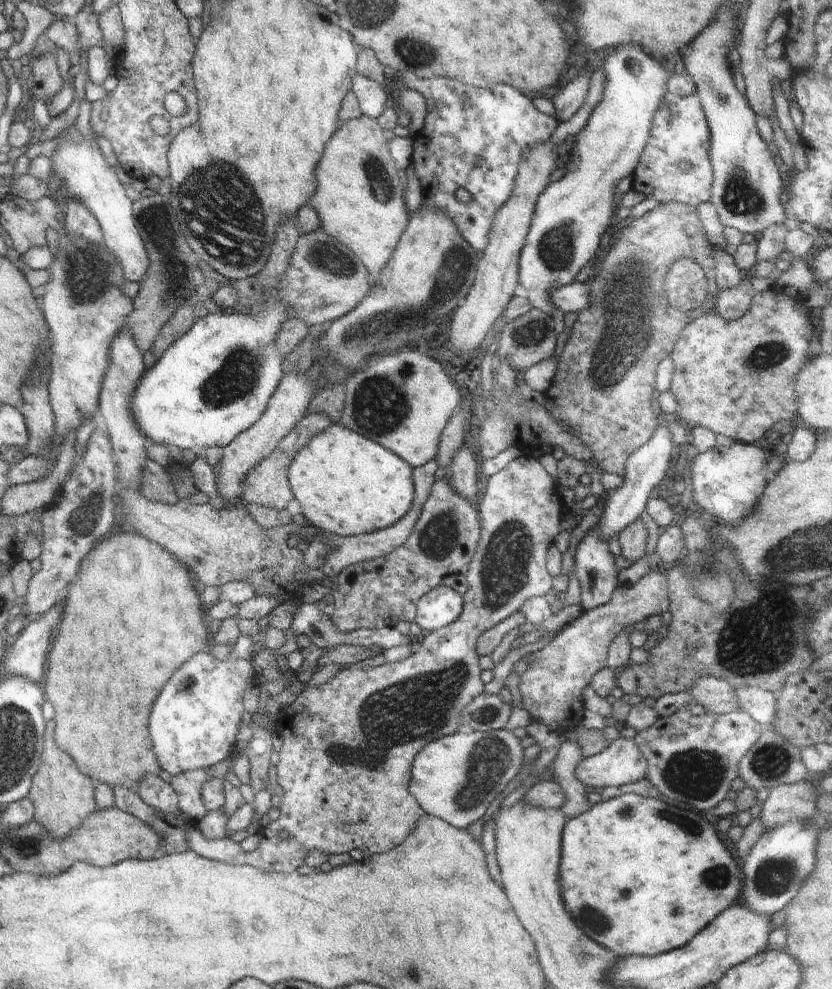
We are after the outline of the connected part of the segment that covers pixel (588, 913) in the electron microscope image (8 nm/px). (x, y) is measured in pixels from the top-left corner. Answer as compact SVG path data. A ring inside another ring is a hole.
M620 793L619 796L596 803L584 812L568 819L561 838L560 888L562 888L564 906L568 908L571 919L577 926L580 926L580 930L584 930L584 934L594 938L598 944L606 946L608 950L612 950L616 956L630 956L630 954L645 957L656 956L684 946L724 909L739 900L742 888L741 861L737 858L732 846L717 831L715 820L698 813L699 811L663 799L638 796L634 793Z

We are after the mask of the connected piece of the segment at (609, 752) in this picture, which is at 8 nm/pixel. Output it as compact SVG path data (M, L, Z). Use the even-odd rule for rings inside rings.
M618 738L598 754L584 758L575 775L590 790L622 786L644 777L647 762L633 739Z

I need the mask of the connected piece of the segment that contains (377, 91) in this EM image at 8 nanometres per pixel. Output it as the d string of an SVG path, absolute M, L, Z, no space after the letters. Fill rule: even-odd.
M357 72L351 82L351 91L357 98L362 114L373 119L382 114L387 97L382 84Z

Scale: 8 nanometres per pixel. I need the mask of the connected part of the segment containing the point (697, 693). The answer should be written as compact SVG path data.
M702 675L687 690L692 701L711 713L723 715L739 710L735 690L724 679Z

